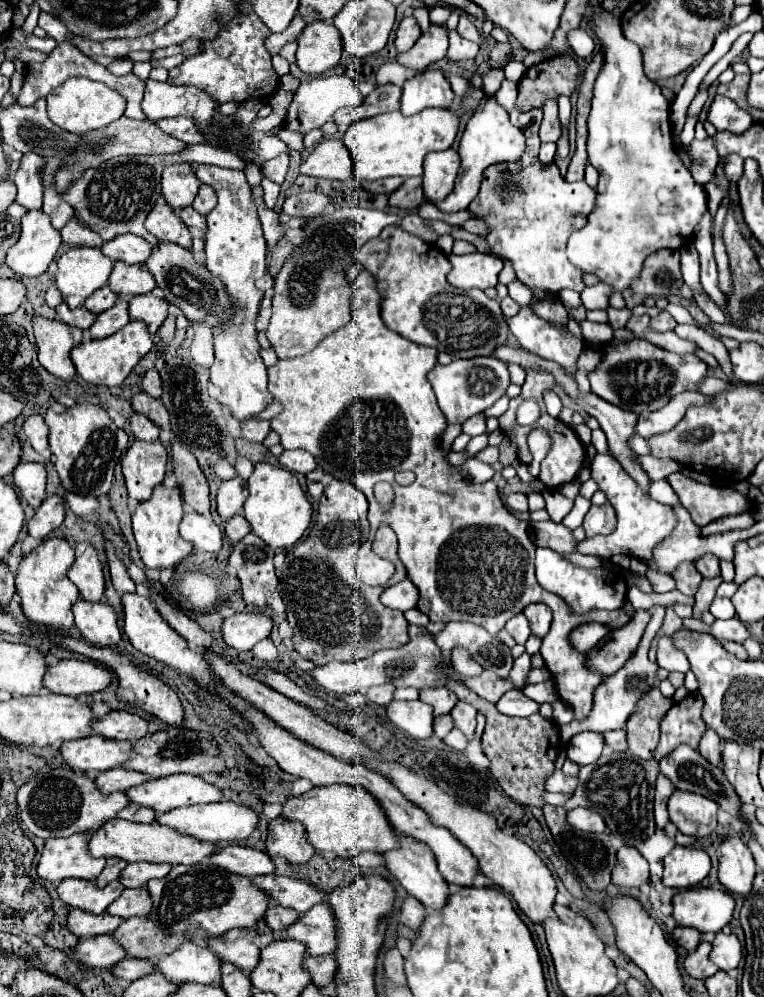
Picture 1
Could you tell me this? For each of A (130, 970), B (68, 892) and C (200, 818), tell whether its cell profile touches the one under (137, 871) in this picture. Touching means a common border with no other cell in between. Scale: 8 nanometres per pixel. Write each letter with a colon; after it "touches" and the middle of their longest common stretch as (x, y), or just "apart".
A: apart
B: touches (122, 883)
C: apart

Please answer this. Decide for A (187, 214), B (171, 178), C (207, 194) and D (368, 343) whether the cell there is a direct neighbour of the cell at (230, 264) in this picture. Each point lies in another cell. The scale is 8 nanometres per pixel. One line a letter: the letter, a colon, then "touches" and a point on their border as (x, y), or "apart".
A: touches (205, 225)
B: touches (196, 174)
C: touches (216, 195)
D: touches (267, 383)

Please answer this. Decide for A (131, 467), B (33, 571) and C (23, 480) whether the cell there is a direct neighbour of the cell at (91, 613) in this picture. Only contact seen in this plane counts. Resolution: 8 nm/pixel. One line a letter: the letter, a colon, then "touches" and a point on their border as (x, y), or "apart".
A: apart
B: touches (72, 611)
C: apart

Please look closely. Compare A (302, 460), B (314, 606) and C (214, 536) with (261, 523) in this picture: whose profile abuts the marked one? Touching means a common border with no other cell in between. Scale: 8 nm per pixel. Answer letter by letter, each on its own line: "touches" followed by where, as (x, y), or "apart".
A: touches (286, 469)
B: touches (293, 545)
C: apart

